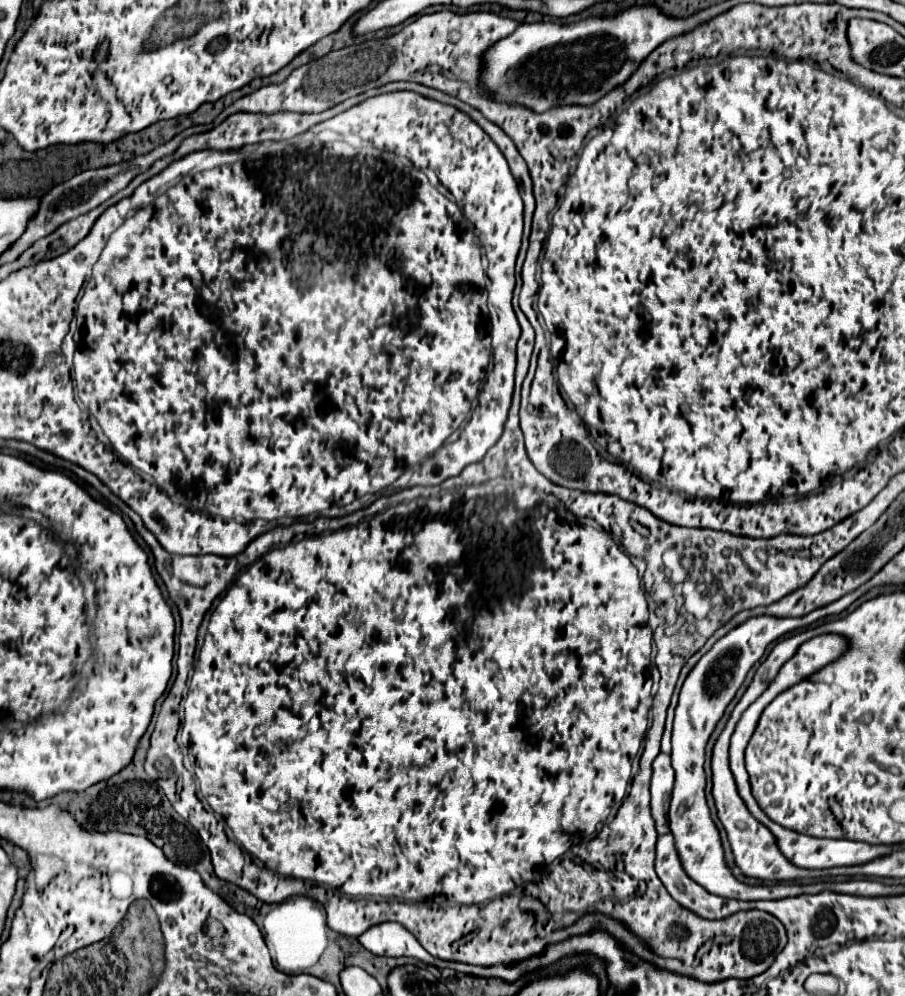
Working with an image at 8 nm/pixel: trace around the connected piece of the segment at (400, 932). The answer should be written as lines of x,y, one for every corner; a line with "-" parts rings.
394,922
378,924
376,928
366,930
358,940
366,950
370,950
376,956
392,956
392,958
408,956
408,958
416,958
416,960
436,966
436,968
446,968
444,960
432,958
414,940
414,936
406,928
402,928
400,924
394,924

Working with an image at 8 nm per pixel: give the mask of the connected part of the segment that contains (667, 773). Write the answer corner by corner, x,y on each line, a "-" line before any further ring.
660,752
652,764
650,792
652,796
672,796
672,786
674,786
674,770
670,766
670,756

